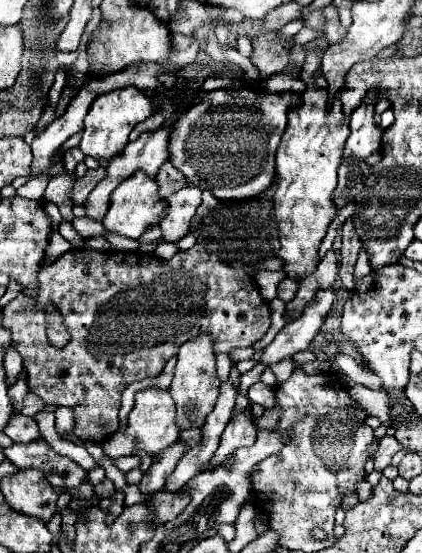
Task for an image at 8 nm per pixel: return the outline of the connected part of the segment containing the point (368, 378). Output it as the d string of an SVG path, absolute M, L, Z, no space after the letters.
M339 354L333 359L329 358L329 362L331 364L335 362L339 369L353 381L363 384L372 390L385 390L383 389L383 384L381 383L380 378L371 370L358 365L352 357Z

